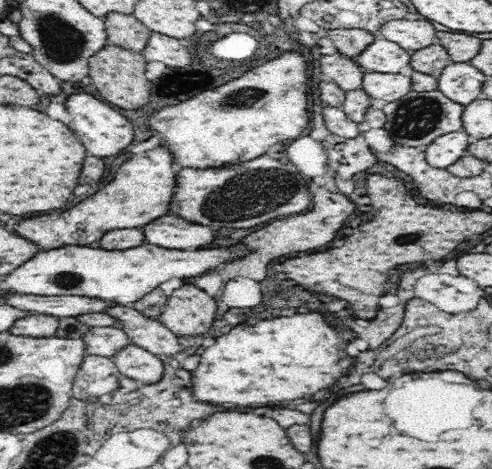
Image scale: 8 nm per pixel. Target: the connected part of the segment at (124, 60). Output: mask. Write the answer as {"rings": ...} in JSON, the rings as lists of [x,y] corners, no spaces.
{"rings":[[[104,45],[89,60],[89,76],[100,96],[120,108],[132,110],[140,108],[148,102],[150,96],[150,81],[146,72],[147,60],[142,52],[132,51],[116,45]]]}

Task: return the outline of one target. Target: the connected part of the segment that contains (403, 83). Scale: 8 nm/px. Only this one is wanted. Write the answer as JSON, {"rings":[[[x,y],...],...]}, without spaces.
{"rings":[[[364,73],[361,88],[368,96],[391,103],[412,91],[411,77],[401,73]]]}

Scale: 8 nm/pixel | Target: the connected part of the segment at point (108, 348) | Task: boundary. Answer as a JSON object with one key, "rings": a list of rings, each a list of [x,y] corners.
{"rings":[[[90,327],[84,338],[86,355],[98,355],[112,358],[120,349],[130,346],[131,341],[120,327]]]}

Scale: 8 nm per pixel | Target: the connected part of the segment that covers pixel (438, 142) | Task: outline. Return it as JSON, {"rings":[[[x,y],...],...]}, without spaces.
{"rings":[[[465,130],[449,132],[435,138],[425,150],[425,158],[430,166],[446,169],[460,160],[465,154],[472,138]]]}

